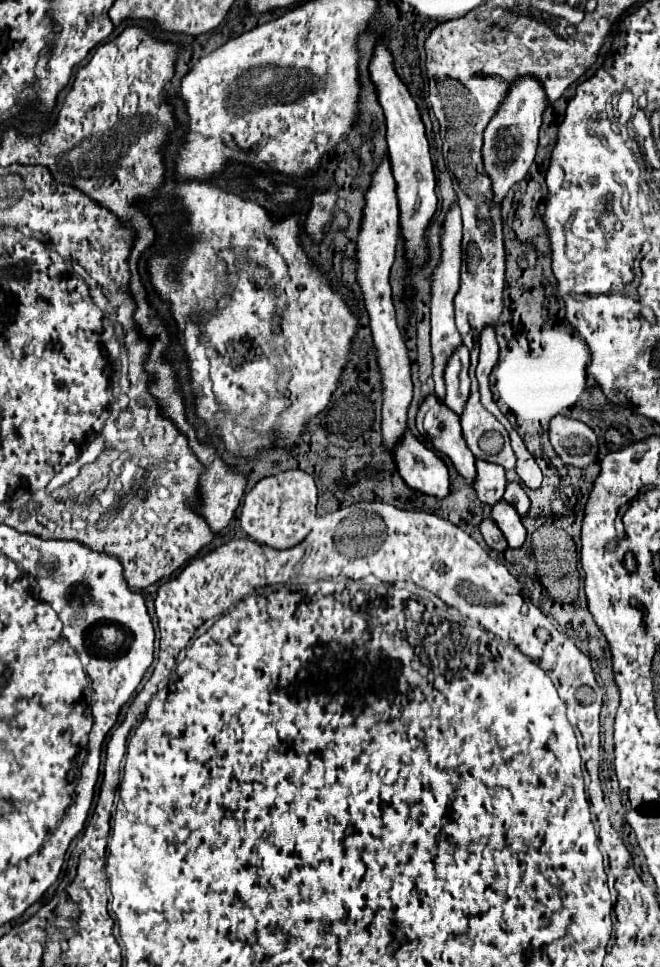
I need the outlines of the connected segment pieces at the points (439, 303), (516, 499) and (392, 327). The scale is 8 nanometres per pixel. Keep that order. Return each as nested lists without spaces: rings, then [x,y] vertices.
[[[453,203],[443,225],[441,235],[441,263],[433,273],[433,295],[431,295],[431,349],[433,349],[433,381],[435,381],[435,397],[437,401],[445,401],[445,365],[447,359],[455,353],[455,349],[461,345],[461,335],[455,327],[453,319],[453,297],[459,291],[459,267],[461,267],[461,213],[459,205]]]
[[[507,483],[503,499],[517,509],[517,513],[523,517],[529,511],[529,497],[525,495],[523,487],[519,483]]]
[[[383,159],[383,165],[375,171],[375,181],[367,191],[367,209],[363,211],[363,231],[359,231],[357,241],[357,281],[365,293],[365,305],[371,319],[371,331],[379,353],[379,365],[383,373],[383,443],[385,449],[393,449],[399,435],[407,431],[407,407],[413,395],[411,371],[407,347],[403,341],[403,333],[395,321],[395,307],[391,301],[391,285],[389,285],[389,269],[395,261],[395,245],[399,239],[399,209],[395,197],[395,181],[391,175],[389,159]]]

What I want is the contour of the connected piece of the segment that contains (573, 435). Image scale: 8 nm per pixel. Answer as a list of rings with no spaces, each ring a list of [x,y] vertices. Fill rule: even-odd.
[[[557,415],[551,419],[549,435],[555,453],[563,459],[565,465],[583,469],[589,463],[597,461],[599,441],[593,429],[585,423]]]

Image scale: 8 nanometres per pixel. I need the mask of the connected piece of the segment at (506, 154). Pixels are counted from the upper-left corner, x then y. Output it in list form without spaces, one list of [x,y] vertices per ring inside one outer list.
[[[523,79],[511,87],[511,95],[507,95],[507,105],[503,105],[503,109],[499,109],[499,113],[495,113],[495,117],[487,125],[483,157],[485,169],[493,179],[493,191],[497,201],[501,201],[507,191],[527,175],[537,153],[537,133],[545,107],[547,99],[543,97],[543,87],[537,81]]]

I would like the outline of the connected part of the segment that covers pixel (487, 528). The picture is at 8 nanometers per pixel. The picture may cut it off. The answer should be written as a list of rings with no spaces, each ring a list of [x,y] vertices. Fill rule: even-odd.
[[[485,519],[485,521],[481,521],[479,531],[481,531],[485,543],[487,543],[491,549],[495,549],[495,551],[505,551],[505,549],[507,549],[507,541],[505,541],[503,533],[499,531],[499,527],[495,525],[493,519]]]

